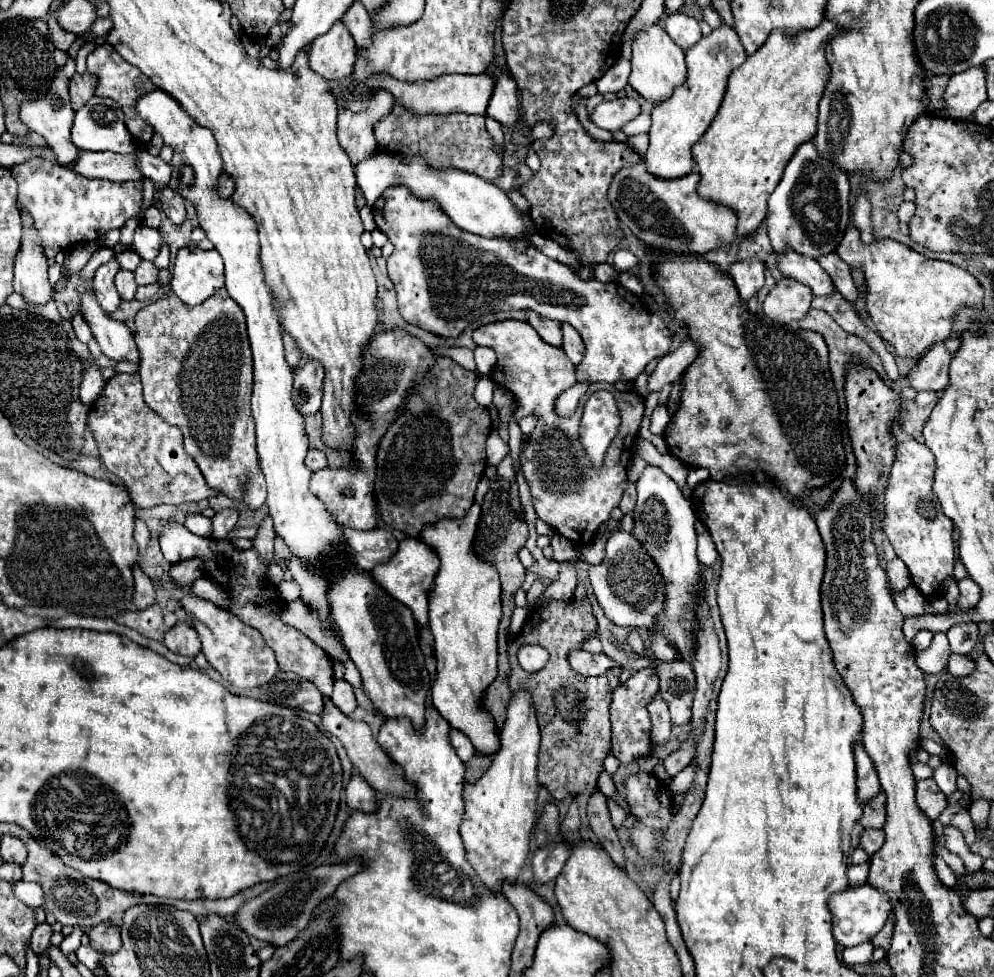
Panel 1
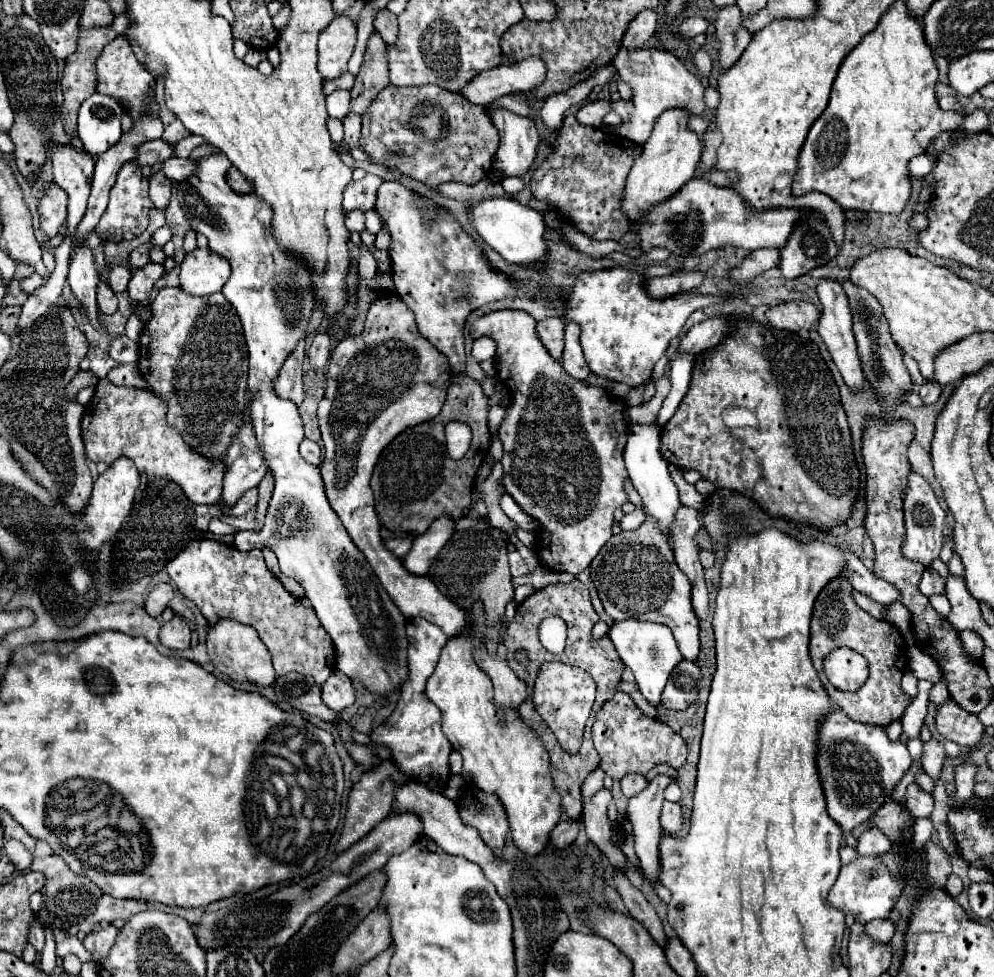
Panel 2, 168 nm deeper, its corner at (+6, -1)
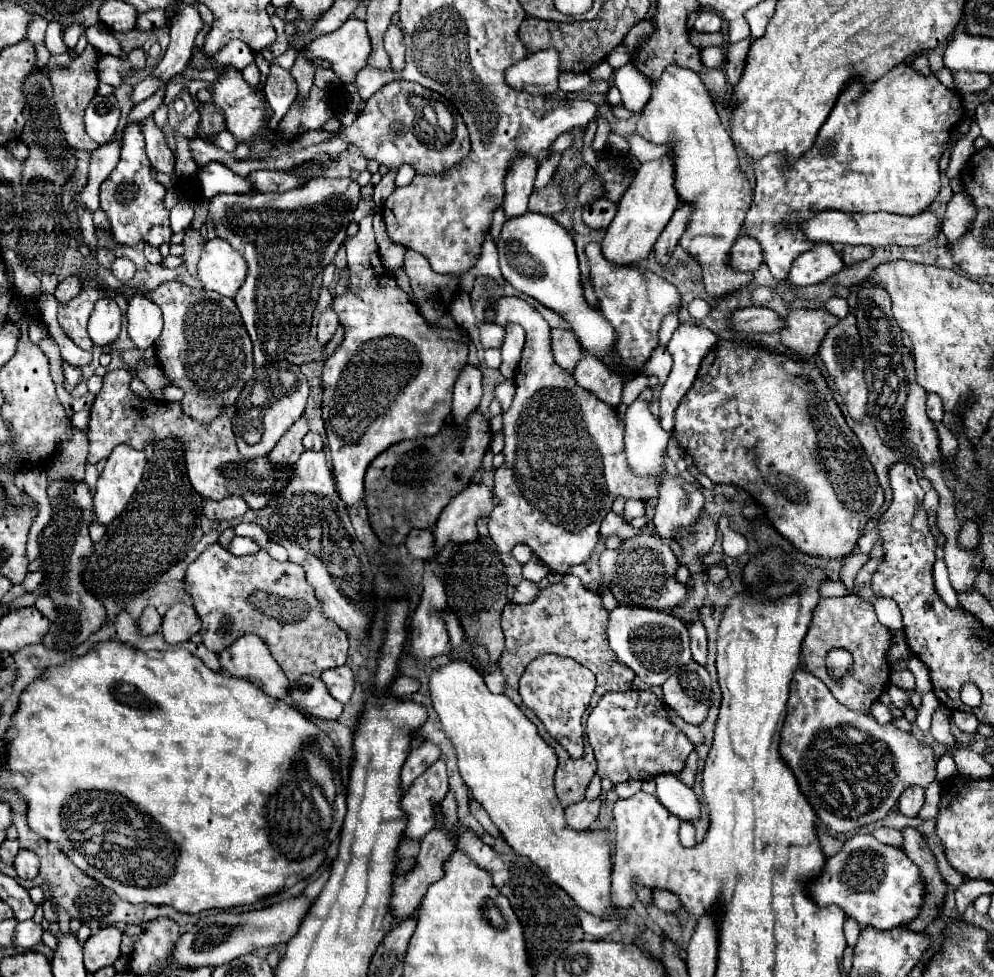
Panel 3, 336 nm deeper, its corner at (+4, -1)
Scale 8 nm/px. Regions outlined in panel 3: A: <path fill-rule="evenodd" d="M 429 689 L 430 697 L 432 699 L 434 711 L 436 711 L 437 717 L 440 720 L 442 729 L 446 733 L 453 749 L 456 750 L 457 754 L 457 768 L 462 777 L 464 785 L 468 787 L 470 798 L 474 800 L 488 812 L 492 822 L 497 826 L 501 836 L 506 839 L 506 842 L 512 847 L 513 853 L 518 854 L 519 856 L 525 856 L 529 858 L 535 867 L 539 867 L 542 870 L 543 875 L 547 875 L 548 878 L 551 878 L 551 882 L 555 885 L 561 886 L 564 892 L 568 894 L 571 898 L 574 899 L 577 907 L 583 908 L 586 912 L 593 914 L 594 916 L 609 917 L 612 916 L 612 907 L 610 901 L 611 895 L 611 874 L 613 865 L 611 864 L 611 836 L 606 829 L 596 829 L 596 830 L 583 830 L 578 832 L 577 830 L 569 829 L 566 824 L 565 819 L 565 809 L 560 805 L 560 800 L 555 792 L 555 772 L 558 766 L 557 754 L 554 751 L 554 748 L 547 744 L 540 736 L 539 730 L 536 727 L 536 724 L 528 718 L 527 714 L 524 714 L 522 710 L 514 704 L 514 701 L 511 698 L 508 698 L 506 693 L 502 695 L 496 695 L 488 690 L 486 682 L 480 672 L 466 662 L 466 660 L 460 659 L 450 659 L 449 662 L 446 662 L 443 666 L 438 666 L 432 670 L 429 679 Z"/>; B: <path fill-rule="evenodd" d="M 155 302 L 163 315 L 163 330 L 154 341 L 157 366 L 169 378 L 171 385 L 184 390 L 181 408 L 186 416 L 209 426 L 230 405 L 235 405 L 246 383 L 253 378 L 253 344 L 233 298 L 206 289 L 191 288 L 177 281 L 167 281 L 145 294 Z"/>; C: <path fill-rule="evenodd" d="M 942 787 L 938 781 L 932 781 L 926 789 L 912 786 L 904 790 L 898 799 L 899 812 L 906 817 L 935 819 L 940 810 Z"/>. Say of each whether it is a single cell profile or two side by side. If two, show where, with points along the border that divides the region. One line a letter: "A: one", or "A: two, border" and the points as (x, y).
A: one
B: one
C: two, border (925, 789), (924, 803), (917, 813), (918, 816)

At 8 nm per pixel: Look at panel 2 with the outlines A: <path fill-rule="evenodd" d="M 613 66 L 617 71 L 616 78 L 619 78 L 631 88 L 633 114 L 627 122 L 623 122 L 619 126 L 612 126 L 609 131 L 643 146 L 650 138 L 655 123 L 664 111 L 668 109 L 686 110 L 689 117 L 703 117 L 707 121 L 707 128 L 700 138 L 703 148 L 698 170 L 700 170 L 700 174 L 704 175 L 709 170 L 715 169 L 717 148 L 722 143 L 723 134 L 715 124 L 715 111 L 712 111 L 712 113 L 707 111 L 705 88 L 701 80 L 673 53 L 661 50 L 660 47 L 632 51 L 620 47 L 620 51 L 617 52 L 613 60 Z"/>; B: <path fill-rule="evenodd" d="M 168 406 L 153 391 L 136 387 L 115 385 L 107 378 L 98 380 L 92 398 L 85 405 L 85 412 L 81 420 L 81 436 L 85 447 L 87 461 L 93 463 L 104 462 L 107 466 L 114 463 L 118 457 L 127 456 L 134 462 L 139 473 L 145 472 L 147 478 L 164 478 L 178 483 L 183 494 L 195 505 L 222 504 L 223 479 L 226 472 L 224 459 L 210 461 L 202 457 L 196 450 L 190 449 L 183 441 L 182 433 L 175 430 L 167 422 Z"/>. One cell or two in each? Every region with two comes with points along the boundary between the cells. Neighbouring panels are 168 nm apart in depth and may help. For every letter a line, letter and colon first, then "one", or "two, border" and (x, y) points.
A: one
B: one

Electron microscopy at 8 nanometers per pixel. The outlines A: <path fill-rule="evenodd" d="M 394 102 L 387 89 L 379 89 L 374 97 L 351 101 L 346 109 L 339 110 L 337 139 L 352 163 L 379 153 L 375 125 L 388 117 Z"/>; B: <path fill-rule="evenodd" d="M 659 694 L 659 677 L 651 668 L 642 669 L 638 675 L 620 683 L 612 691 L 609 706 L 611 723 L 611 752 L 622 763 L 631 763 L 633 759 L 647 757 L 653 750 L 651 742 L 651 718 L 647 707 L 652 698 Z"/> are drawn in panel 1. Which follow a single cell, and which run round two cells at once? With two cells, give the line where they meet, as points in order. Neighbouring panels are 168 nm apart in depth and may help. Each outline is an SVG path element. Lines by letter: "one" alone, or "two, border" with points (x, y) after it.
A: one
B: one

